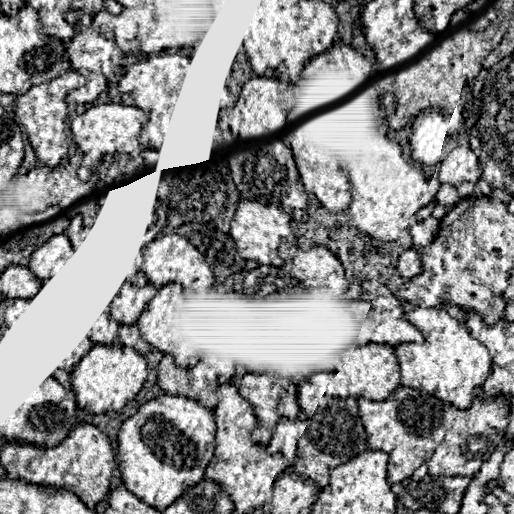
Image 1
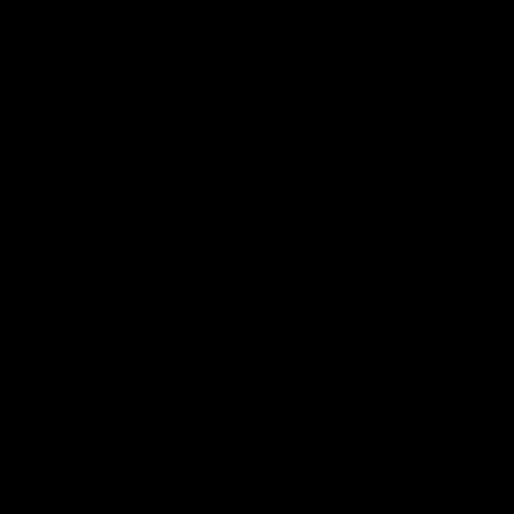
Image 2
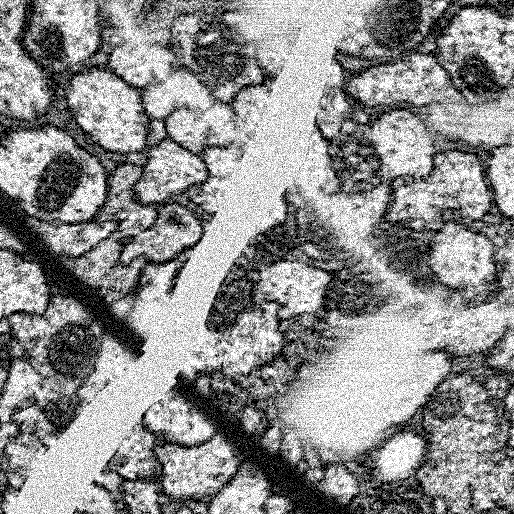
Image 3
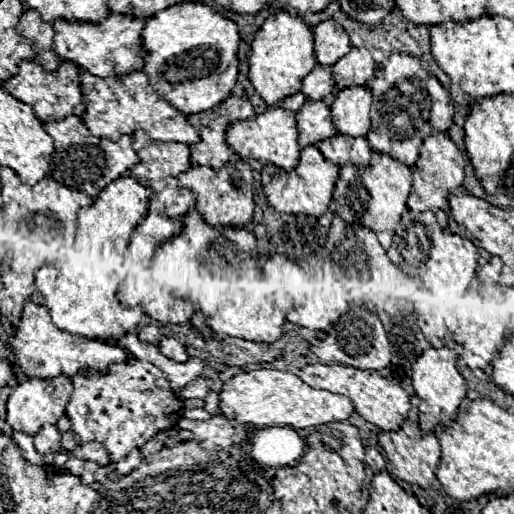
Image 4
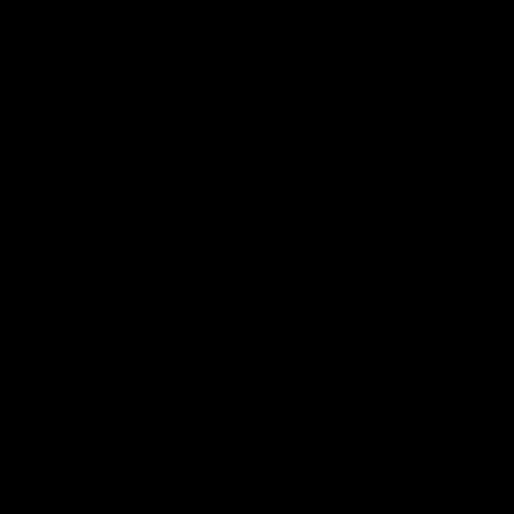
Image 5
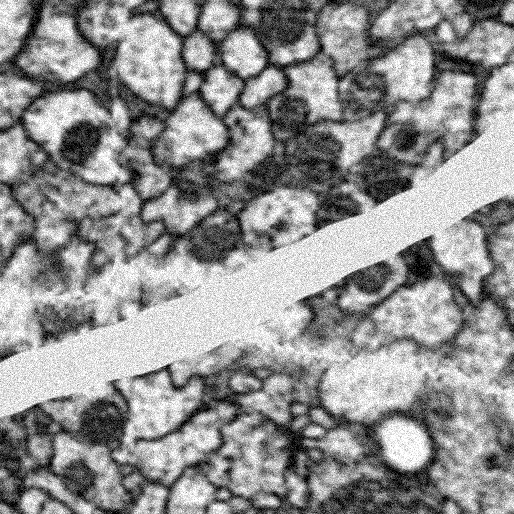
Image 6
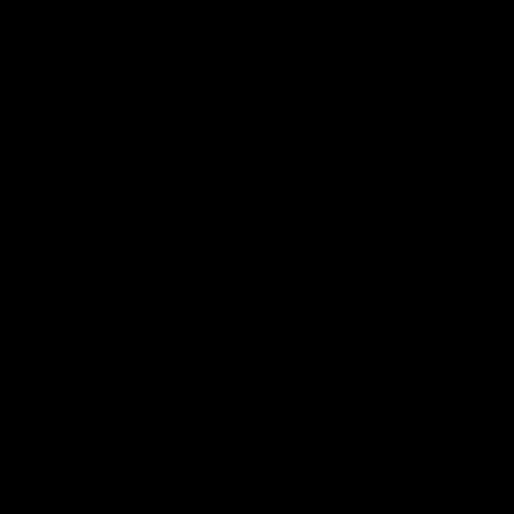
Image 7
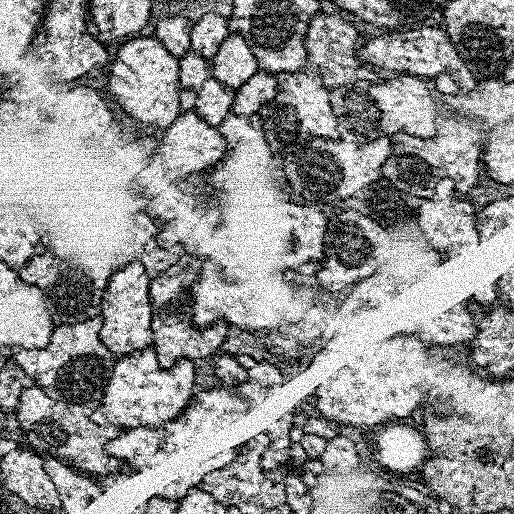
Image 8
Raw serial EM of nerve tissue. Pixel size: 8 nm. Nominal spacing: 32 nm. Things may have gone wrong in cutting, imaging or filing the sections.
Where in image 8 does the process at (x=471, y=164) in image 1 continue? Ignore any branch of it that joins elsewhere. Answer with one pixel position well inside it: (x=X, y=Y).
(x=341, y=457)

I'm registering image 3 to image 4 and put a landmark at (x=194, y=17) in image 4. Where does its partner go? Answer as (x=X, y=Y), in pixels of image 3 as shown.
(x=19, y=148)

